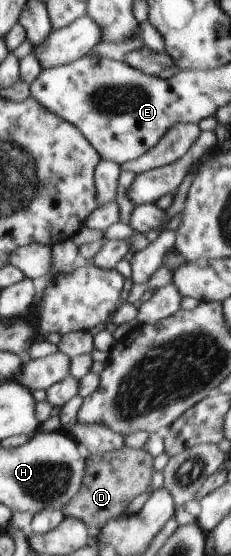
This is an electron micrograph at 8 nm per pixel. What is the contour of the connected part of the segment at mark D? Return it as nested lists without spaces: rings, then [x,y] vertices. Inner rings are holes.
[[[124,445],[102,456],[90,456],[83,476],[83,485],[62,511],[66,517],[80,519],[93,539],[109,520],[126,513],[130,502],[136,496],[151,489],[154,473],[153,457],[144,449]]]

